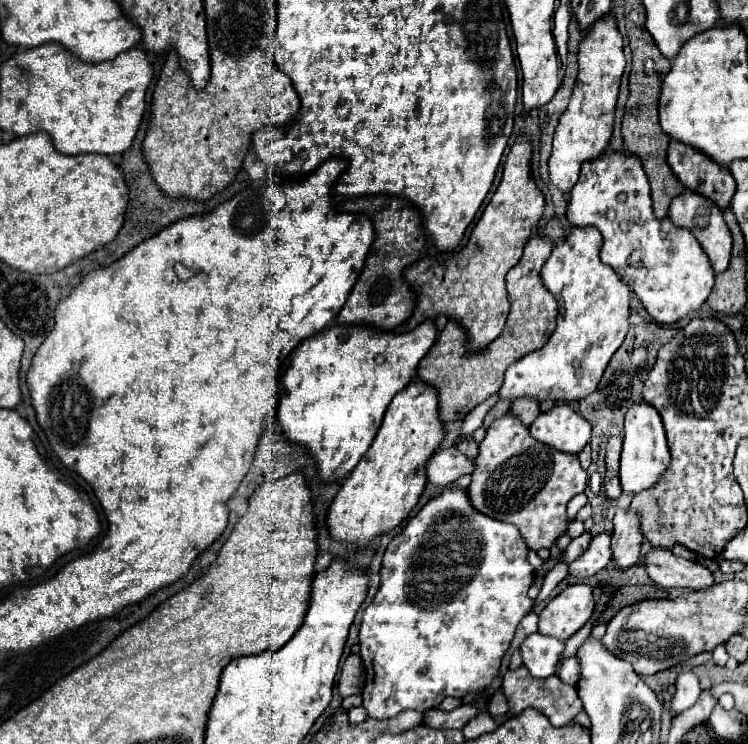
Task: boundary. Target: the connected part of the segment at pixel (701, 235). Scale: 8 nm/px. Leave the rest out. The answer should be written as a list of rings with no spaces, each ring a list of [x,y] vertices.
[[[684,190],[680,196],[674,198],[674,202],[670,204],[670,212],[668,212],[670,220],[676,224],[676,226],[686,226],[692,230],[692,234],[696,236],[696,240],[702,244],[704,252],[708,254],[710,262],[712,262],[712,268],[716,270],[716,274],[724,272],[728,268],[728,262],[730,262],[730,250],[732,250],[732,236],[730,236],[730,230],[722,218],[722,210],[716,206],[716,202],[708,200],[706,196],[702,194],[696,194],[696,192],[690,192],[690,190]]]

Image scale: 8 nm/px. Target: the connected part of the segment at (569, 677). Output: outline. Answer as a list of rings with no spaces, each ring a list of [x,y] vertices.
[[[576,656],[566,658],[566,662],[562,662],[562,668],[560,668],[560,672],[558,672],[558,678],[562,678],[562,682],[566,682],[566,684],[576,686],[578,676],[580,676],[580,664],[578,664],[578,658],[576,658]]]

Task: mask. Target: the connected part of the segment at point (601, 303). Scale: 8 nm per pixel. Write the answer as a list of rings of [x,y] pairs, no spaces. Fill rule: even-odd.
[[[572,228],[572,232],[568,234],[566,240],[562,240],[558,246],[554,246],[550,258],[546,260],[544,268],[542,268],[542,280],[546,284],[546,288],[556,296],[558,300],[558,324],[556,330],[552,332],[552,336],[548,338],[548,342],[540,348],[534,350],[526,356],[522,356],[518,362],[514,362],[508,370],[506,370],[506,378],[504,384],[500,388],[500,398],[522,398],[522,396],[530,396],[538,402],[542,400],[558,400],[558,402],[572,402],[572,400],[580,400],[590,396],[610,358],[614,356],[614,352],[620,348],[620,344],[626,338],[628,332],[628,316],[630,316],[630,298],[632,298],[632,290],[630,286],[622,284],[620,278],[616,278],[616,272],[600,262],[600,248],[602,248],[602,234],[596,228]]]

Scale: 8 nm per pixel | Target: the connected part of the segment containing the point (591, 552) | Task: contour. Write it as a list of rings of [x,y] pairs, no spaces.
[[[600,532],[592,538],[588,550],[580,558],[576,558],[572,564],[568,564],[568,574],[578,576],[578,578],[586,578],[586,576],[592,576],[592,574],[600,572],[602,568],[606,568],[606,564],[610,560],[612,560],[610,534]]]

